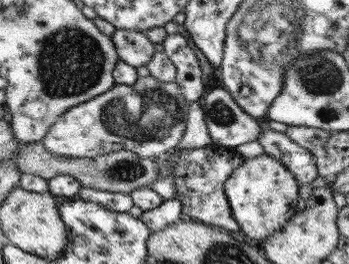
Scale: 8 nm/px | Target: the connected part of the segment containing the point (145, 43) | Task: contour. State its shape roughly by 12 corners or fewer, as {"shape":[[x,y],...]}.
{"shape":[[114,29],[119,60],[145,66],[155,52],[143,32]]}

